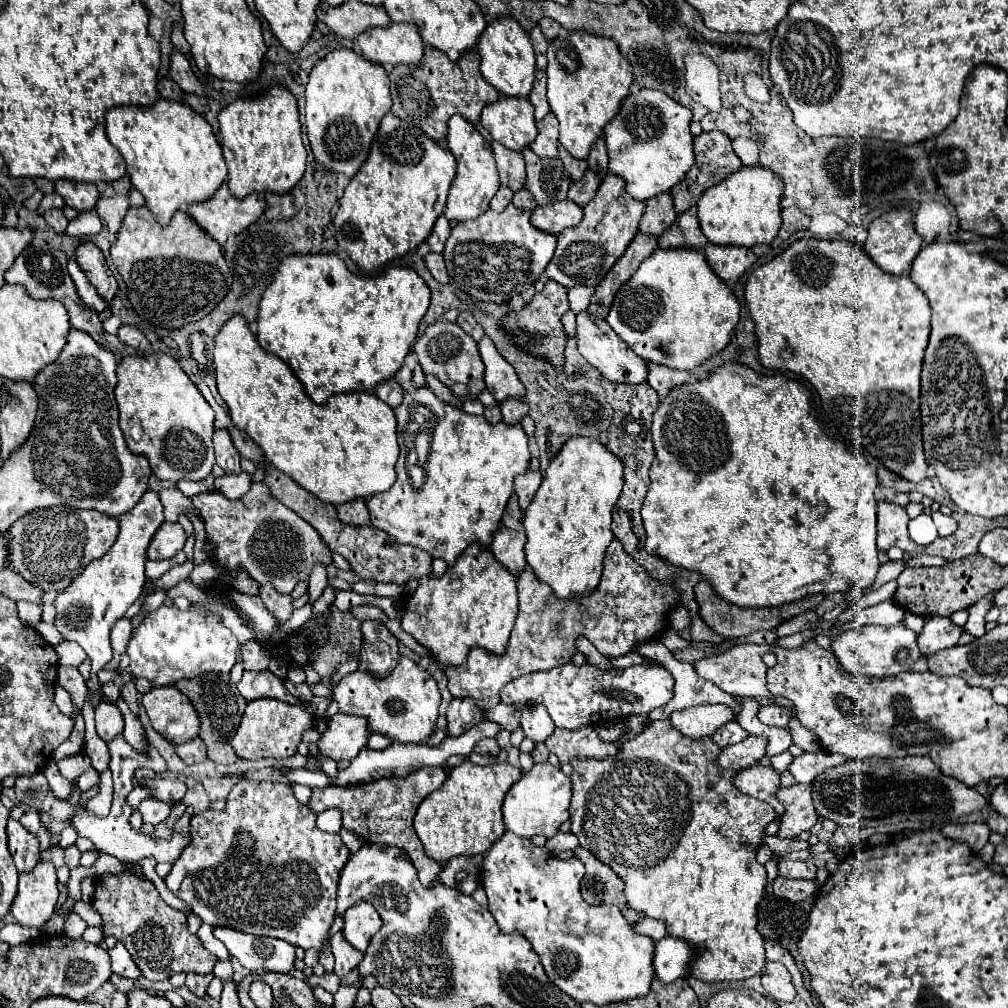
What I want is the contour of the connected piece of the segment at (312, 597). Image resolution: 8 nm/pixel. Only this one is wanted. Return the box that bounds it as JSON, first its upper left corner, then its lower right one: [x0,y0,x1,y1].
[307,565,327,605]

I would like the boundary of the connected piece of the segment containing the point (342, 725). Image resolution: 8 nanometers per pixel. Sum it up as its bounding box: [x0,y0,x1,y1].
[309,713,371,765]

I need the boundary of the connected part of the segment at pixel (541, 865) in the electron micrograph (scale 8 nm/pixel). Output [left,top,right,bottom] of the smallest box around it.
[481,831,653,1003]

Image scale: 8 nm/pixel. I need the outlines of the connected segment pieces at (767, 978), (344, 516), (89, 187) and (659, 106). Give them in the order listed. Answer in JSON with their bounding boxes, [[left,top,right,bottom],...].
[[761,961,795,1001],[337,501,369,527],[55,181,101,213],[605,89,693,201]]

